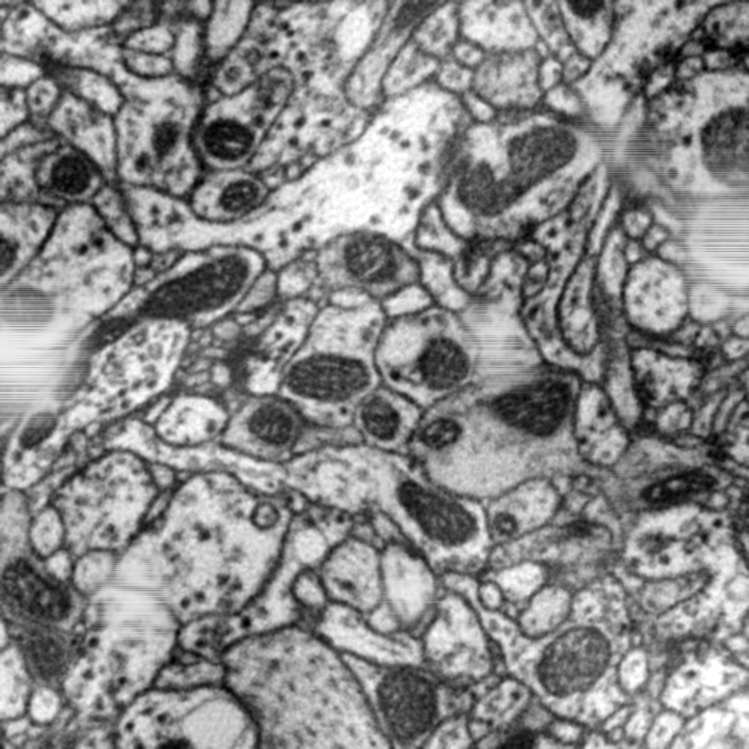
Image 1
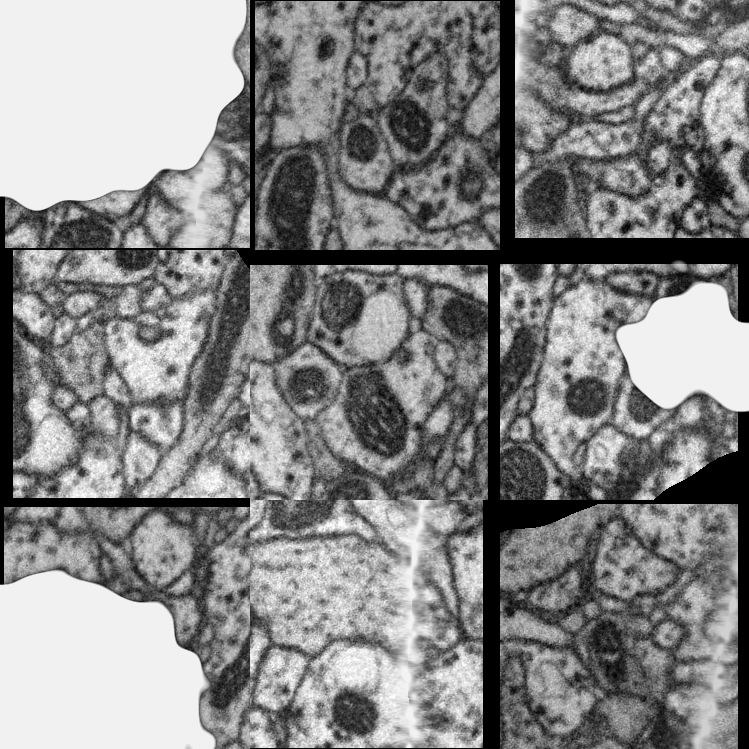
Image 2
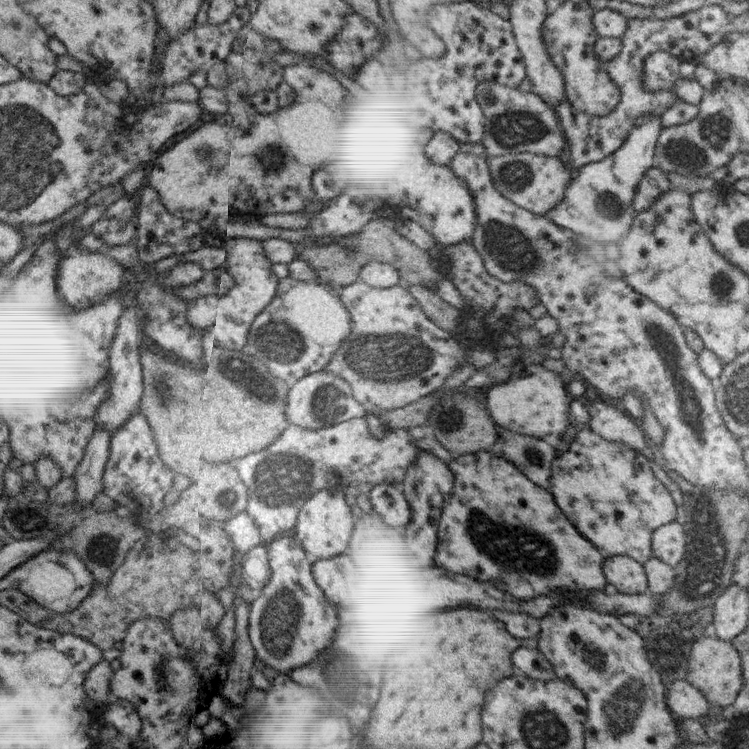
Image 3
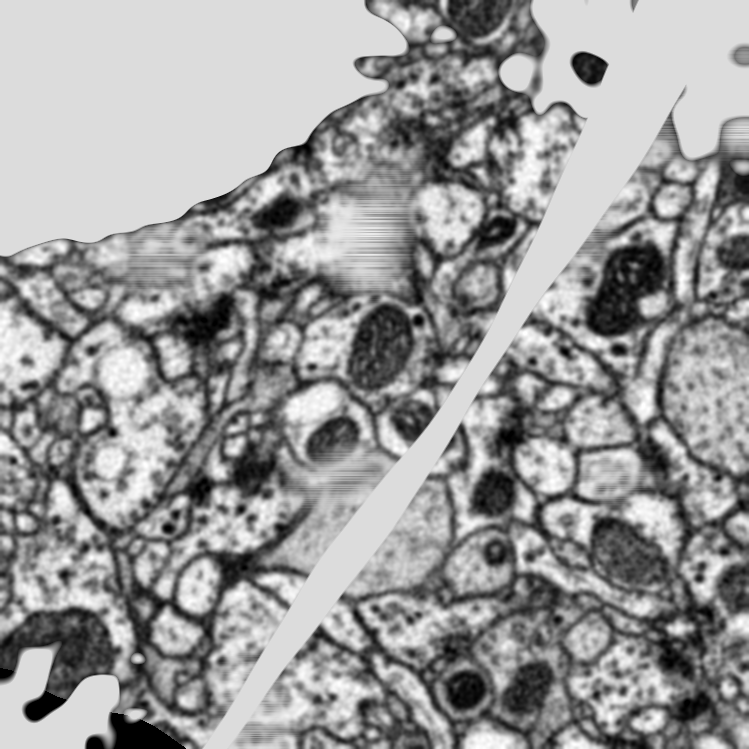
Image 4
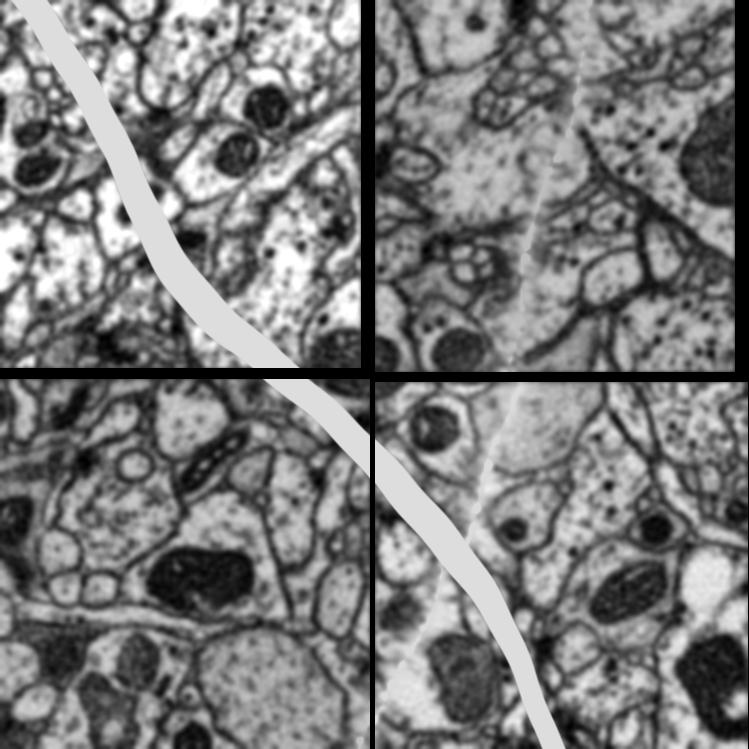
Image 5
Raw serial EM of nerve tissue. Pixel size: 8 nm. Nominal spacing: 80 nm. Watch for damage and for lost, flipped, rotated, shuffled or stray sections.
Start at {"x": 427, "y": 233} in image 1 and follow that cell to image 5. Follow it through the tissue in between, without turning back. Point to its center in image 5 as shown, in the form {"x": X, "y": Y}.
{"x": 412, "y": 167}

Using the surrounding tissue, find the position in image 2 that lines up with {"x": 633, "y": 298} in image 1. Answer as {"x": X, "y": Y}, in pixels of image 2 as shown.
{"x": 598, "y": 81}

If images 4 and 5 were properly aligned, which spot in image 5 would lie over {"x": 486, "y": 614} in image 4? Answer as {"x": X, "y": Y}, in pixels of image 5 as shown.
{"x": 574, "y": 532}

